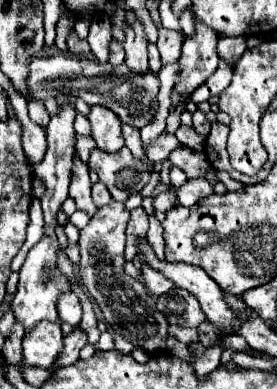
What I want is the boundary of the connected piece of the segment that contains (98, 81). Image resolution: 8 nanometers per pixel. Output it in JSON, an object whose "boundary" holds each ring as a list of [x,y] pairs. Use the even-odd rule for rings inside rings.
{"boundary":[[[62,54],[50,58],[32,56],[28,62],[26,86],[28,86],[28,100],[46,102],[48,98],[56,98],[62,104],[62,98],[82,98],[90,106],[96,104],[112,108],[112,112],[116,112],[124,124],[130,124],[134,128],[142,128],[144,124],[148,124],[158,106],[156,102],[158,80],[150,72],[144,76],[136,76],[128,70],[126,64],[114,68],[110,64],[98,64],[94,60],[76,58],[76,56],[62,56]]]}

